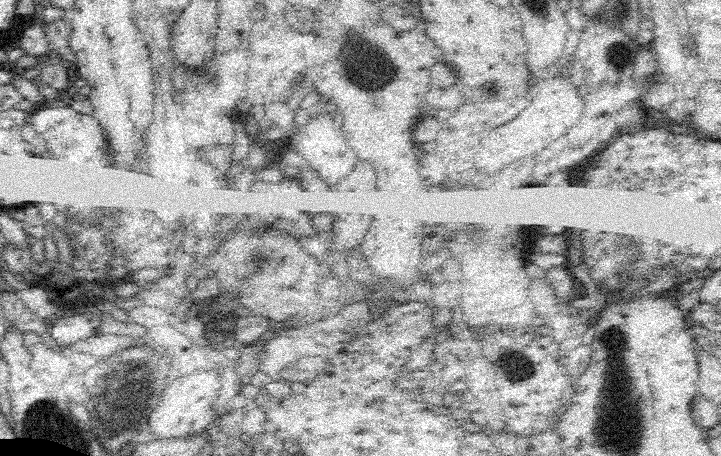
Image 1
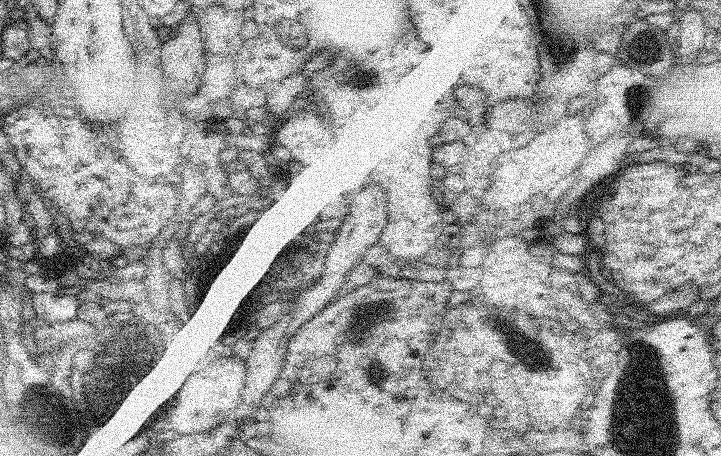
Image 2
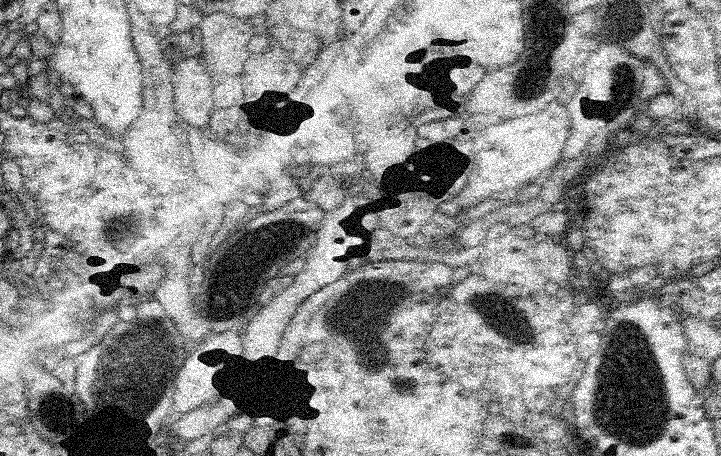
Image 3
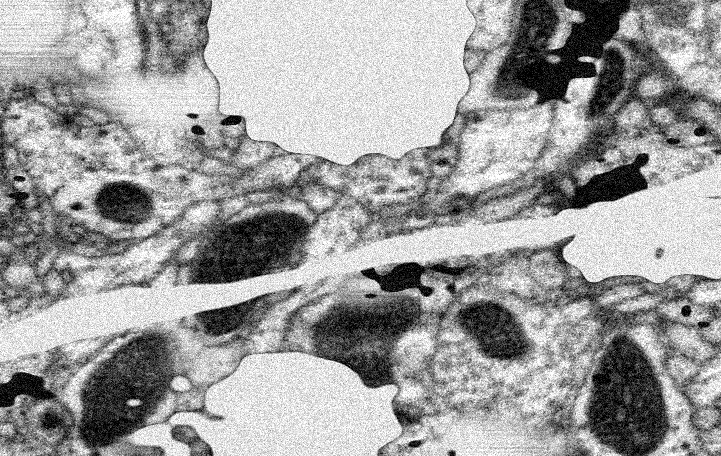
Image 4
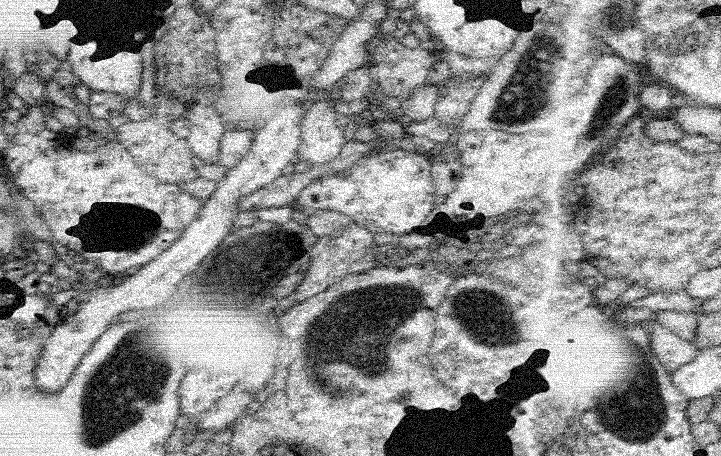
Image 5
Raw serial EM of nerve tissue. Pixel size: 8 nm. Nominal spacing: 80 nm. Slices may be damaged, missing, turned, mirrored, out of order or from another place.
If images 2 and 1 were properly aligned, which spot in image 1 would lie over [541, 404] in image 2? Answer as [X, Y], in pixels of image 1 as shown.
[522, 410]

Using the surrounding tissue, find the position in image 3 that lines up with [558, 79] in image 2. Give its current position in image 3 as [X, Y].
[544, 56]

